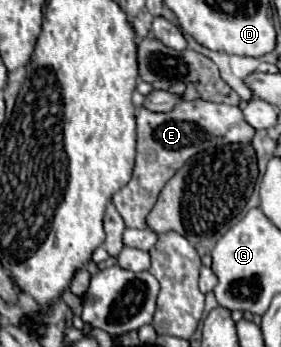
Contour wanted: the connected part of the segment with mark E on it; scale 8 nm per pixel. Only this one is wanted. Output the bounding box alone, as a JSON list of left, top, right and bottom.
[113,100,255,228]

